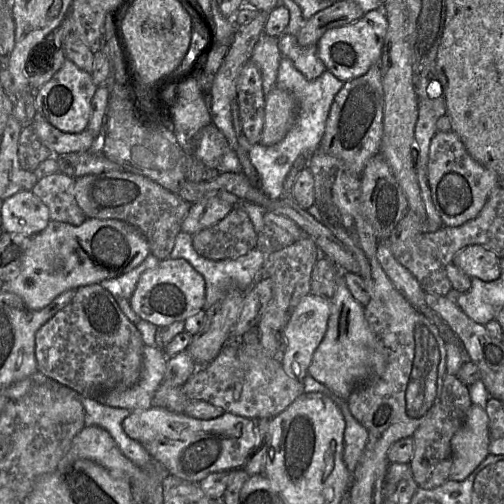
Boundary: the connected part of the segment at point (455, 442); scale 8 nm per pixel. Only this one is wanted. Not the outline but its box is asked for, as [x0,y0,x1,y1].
[449,403,490,480]

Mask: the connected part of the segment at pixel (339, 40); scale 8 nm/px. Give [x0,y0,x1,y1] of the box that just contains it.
[315,9,387,83]

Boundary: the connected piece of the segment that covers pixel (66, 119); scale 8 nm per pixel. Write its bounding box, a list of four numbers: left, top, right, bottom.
[35,60,97,133]

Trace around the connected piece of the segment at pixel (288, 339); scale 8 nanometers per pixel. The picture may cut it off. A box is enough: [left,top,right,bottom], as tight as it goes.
[282,293,330,380]

